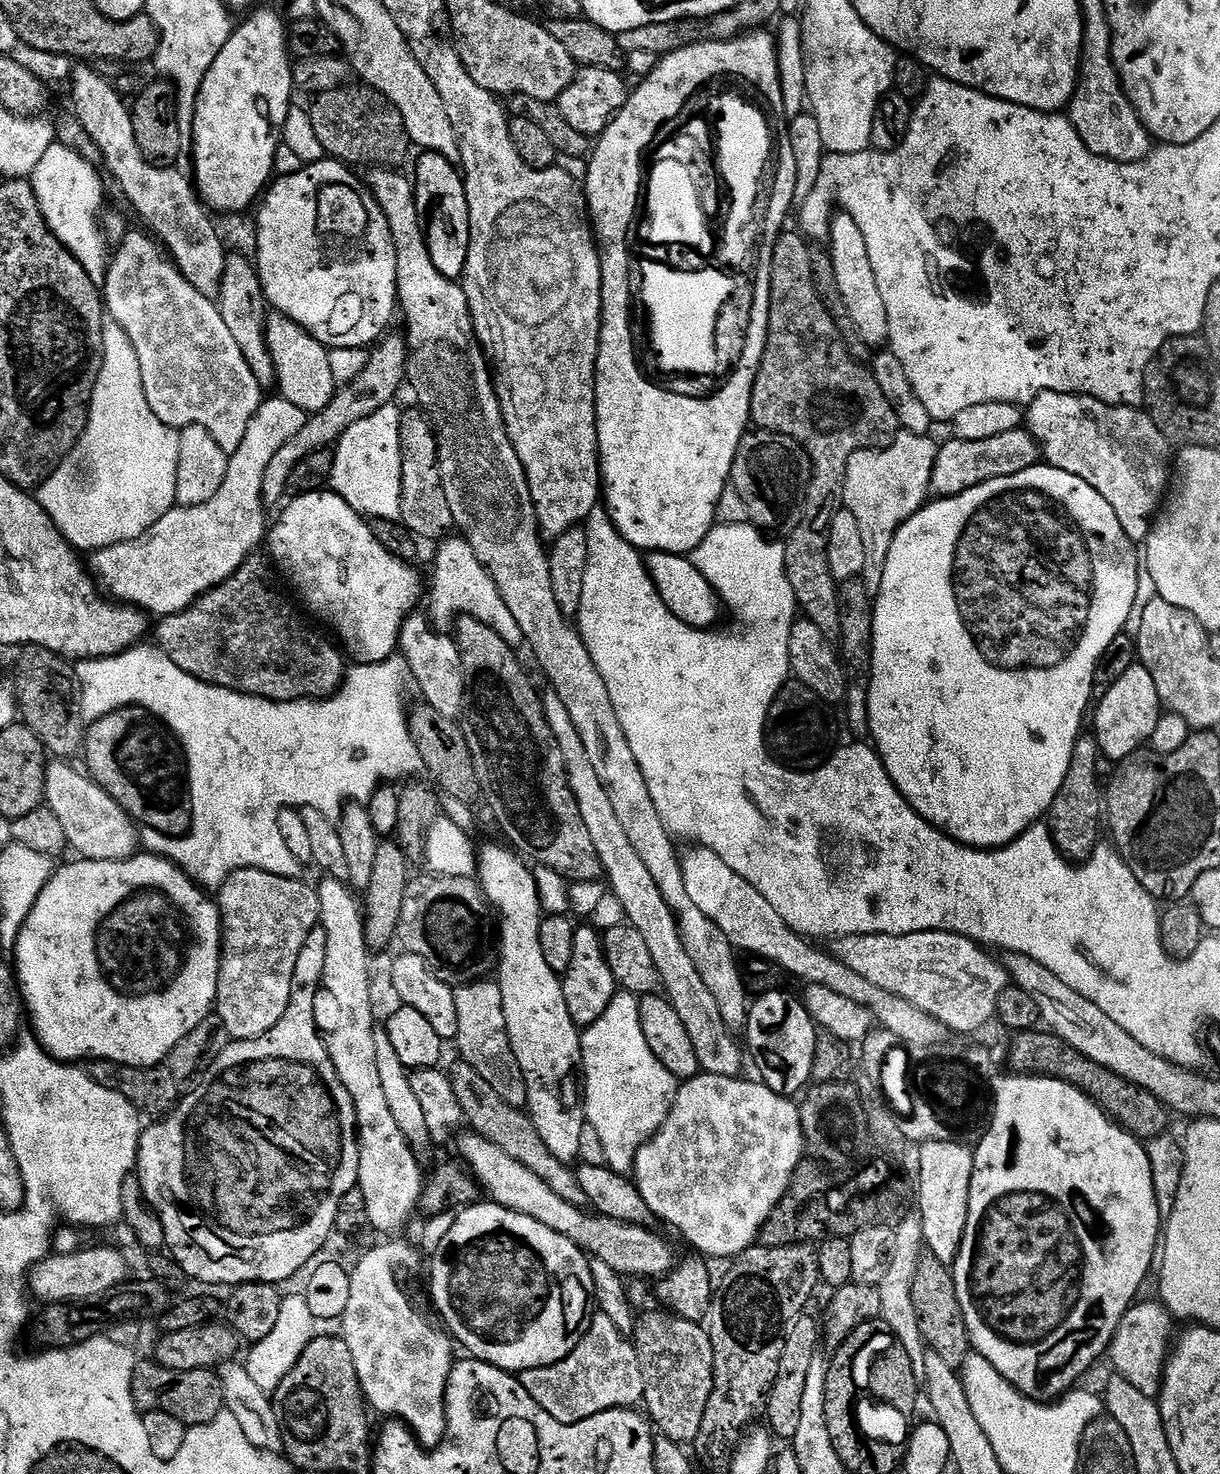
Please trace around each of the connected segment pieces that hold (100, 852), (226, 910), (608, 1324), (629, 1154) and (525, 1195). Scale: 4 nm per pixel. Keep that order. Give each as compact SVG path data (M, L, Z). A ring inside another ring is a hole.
M49 763L46 768L46 804L62 822L69 845L73 849L76 847L81 857L93 860L122 860L131 857L140 844L133 817L120 807L111 792L81 772L75 772L64 764Z
M242 868L233 871L220 888L218 907L222 921L222 959L218 996L221 1001L224 999L228 1007L221 1010L220 1016L228 1027L226 1032L229 1037L238 1033L266 1034L283 1018L294 995L292 979L296 976L296 963L300 960L300 951L312 927L320 924L322 896L300 880L290 881L276 878L269 872L261 872L258 868Z
M596 1314L586 1332L587 1328L566 1358L545 1368L526 1370L518 1376L526 1394L530 1394L550 1418L563 1424L577 1424L612 1408L631 1409L646 1396L646 1373L635 1343L622 1335L614 1322L603 1314Z
M621 991L615 996L594 1028L582 1036L582 1068L584 1064L588 1075L586 1104L596 1111L590 1124L602 1138L607 1166L624 1174L633 1167L634 1154L640 1145L651 1140L666 1122L670 1102L676 1098L678 1081L674 1076L664 1077L666 1066L650 1050L640 1025L640 1001L633 993ZM596 1030L600 1032L592 1032ZM596 1056L605 1060L601 1068Z
M468 1130L459 1137L460 1152L464 1155L463 1163L467 1165L473 1176L476 1177L481 1189L490 1195L491 1203L501 1204L512 1212L521 1212L570 1238L589 1257L596 1257L612 1266L620 1276L654 1276L660 1278L669 1271L670 1261L664 1256L670 1247L668 1240L655 1236L647 1227L636 1224L625 1224L612 1217L604 1215L587 1216L580 1208L567 1204L561 1193L551 1189L544 1179L506 1154L506 1150L492 1144L484 1136L477 1136Z

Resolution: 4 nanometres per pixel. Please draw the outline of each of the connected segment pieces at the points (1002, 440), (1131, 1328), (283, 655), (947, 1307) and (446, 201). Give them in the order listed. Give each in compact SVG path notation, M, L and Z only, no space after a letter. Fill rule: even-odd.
M1023 427L1010 430L1006 434L998 434L994 438L986 438L978 442L966 442L955 438L949 444L942 444L936 454L936 464L932 467L930 488L937 497L956 496L968 488L978 486L987 480L999 476L1016 474L1031 468L1038 460L1038 445L1032 439L1032 433Z
M1153 1300L1133 1303L1132 1307L1124 1312L1121 1324L1119 1324L1109 1348L1109 1353L1110 1359L1112 1358L1117 1367L1115 1368L1117 1373L1121 1377L1130 1382L1144 1396L1157 1399L1163 1379L1164 1366L1167 1364L1170 1336L1174 1330L1172 1322L1174 1316L1161 1301Z
M267 555L249 556L235 574L223 580L217 588L205 592L192 607L163 617L156 628L155 643L179 668L218 688L229 688L231 692L243 692L246 696L260 696L263 700L327 698L339 692L343 685L345 653L326 637L319 636L296 613L295 606L276 589L272 572L274 568Z
M925 1255L917 1264L912 1279L912 1301L914 1310L920 1316L924 1343L942 1358L942 1362L946 1362L946 1366L963 1369L964 1360L970 1355L970 1341L962 1306L956 1293L956 1278L952 1275L949 1265L943 1264L937 1256Z
M424 152L421 155L420 165L414 175L414 187L417 201L428 203L426 208L426 239L430 258L434 266L453 282L463 277L468 263L468 253L473 247L472 225L473 213L468 210L468 190L461 173L454 169L453 161L445 156L439 156L437 152Z

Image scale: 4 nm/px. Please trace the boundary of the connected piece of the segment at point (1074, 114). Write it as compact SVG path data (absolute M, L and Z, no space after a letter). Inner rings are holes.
M1096 62L1088 73L1083 73L1082 87L1070 101L1070 122L1082 142L1096 156L1105 156L1107 160L1116 160L1120 164L1132 164L1143 160L1153 151L1154 140L1144 121L1140 119L1129 95L1118 86L1118 76L1111 67L1103 68L1103 63ZM1084 84L1084 89L1083 88Z

